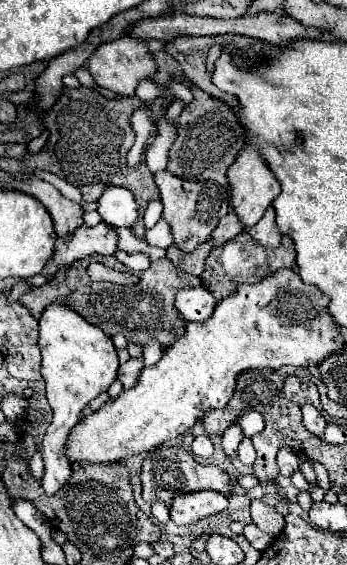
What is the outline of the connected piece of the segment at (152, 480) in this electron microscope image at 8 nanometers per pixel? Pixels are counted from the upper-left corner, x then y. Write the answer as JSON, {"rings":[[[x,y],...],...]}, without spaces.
{"rings":[[[164,446],[150,452],[148,458],[142,462],[140,480],[142,480],[142,496],[148,504],[152,504],[154,500],[164,500],[168,506],[176,496],[188,494],[194,490],[218,490],[222,494],[228,494],[232,488],[232,482],[222,468],[204,466],[196,462],[192,454],[188,454],[184,448],[178,448],[178,446]]]}

